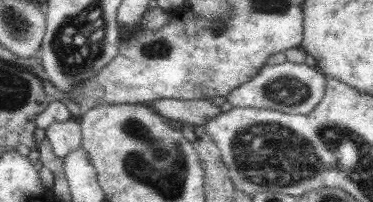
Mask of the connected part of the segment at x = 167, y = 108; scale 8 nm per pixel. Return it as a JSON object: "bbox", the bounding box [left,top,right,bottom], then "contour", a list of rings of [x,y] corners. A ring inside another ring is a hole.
{"bbox":[145,98,221,125],"contour":[[[159,98],[145,103],[172,124],[189,123],[201,125],[221,113],[220,101],[207,99],[167,99]]]}

